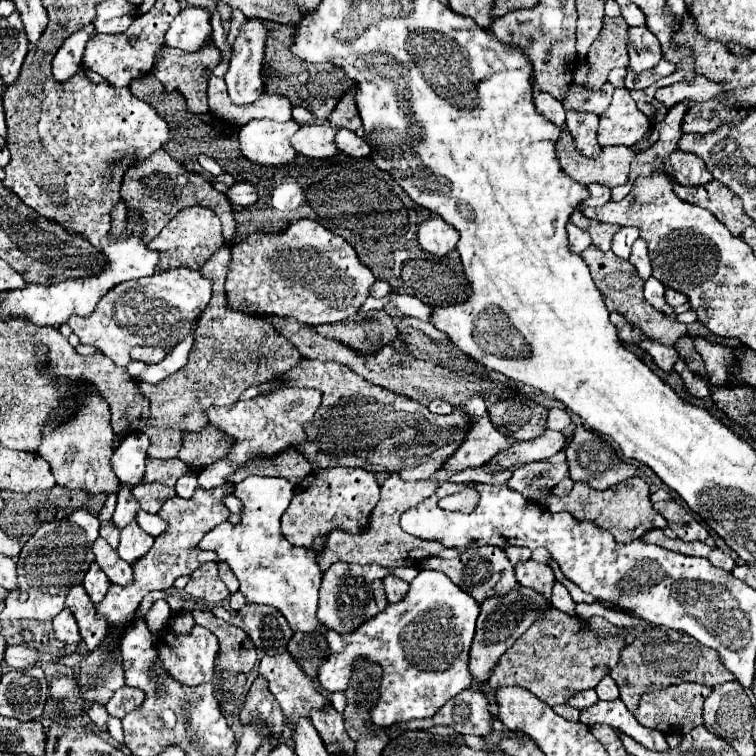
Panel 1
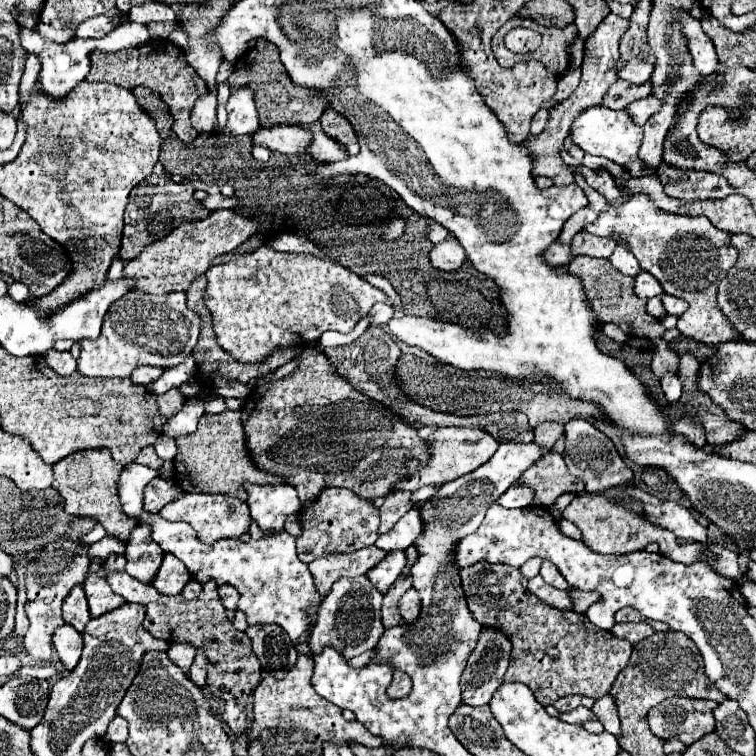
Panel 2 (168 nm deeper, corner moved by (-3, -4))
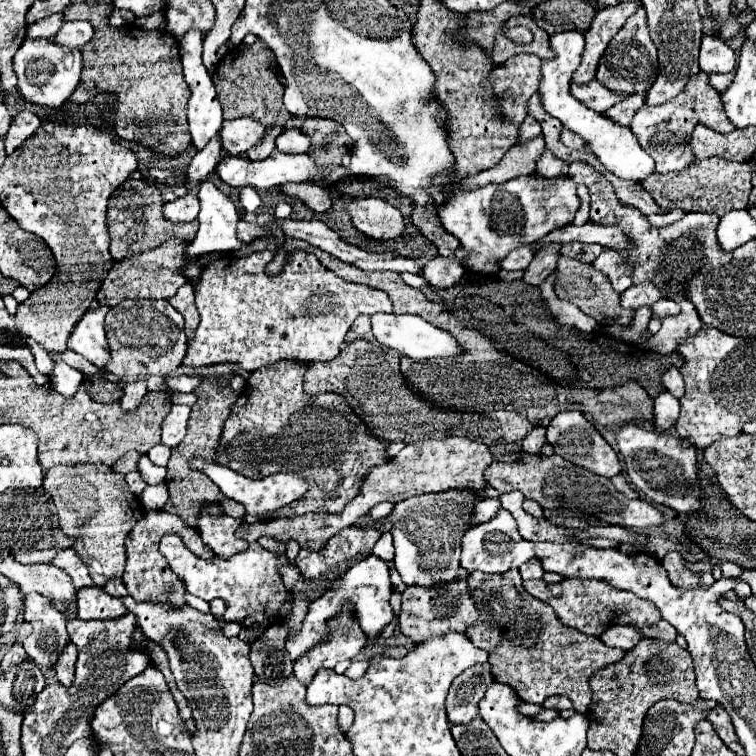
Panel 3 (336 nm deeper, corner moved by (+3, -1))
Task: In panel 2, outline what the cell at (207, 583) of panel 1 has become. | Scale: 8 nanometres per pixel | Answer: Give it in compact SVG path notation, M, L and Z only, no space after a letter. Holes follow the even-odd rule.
M113 570L105 578L115 594L123 596L127 602L145 604L146 615L145 630L153 638L161 638L167 642L193 642L197 648L207 646L207 658L209 658L209 672L207 672L207 684L205 690L215 696L223 698L227 702L227 708L223 712L223 722L229 724L229 728L239 734L245 730L245 704L253 688L261 682L261 664L259 658L255 658L255 652L251 648L251 640L245 632L235 630L233 622L227 618L227 612L223 604L219 602L219 586L215 582L207 582L203 586L199 598L185 600L183 594L168 596L159 594L151 584L143 584L137 578L131 578L125 570Z

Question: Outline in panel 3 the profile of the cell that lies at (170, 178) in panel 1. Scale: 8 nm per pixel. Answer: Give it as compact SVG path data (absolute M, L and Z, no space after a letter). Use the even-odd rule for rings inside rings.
M127 179L121 187L117 187L107 205L107 223L111 237L109 251L115 261L123 261L135 253L151 251L153 247L159 247L169 239L181 239L183 243L191 243L195 239L199 221L173 225L161 215L163 205L165 203L161 201L161 191L155 185L147 185L143 179Z

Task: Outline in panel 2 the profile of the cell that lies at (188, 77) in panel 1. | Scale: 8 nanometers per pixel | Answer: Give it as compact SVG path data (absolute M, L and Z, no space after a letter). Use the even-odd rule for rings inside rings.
M151 40L145 46L129 48L129 50L121 50L121 52L113 52L113 54L93 52L91 54L91 72L87 74L87 82L113 82L121 88L147 86L153 92L159 92L159 96L169 106L171 116L175 120L173 122L175 134L183 142L189 144L197 138L197 132L191 126L191 110L193 110L195 102L209 90L207 90L205 82L199 78L199 74L195 74L195 70L191 70L191 66L187 64L183 54L185 54L183 50L179 50L177 46L173 46L167 40Z

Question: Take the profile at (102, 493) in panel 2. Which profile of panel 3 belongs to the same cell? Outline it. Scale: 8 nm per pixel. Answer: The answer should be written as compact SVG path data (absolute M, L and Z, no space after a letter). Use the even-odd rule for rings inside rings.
M103 463L97 465L57 465L45 473L43 489L53 497L59 525L67 537L75 539L73 549L89 569L97 587L105 587L109 579L121 579L125 569L125 537L143 517L145 509L129 491L121 473L113 473Z

